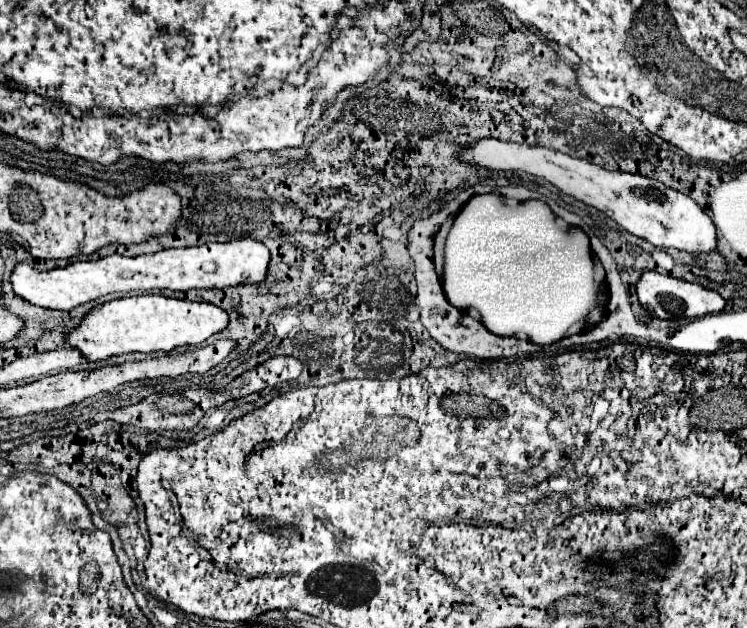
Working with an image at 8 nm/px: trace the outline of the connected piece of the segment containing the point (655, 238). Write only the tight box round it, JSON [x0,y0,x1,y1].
[457,137,717,253]

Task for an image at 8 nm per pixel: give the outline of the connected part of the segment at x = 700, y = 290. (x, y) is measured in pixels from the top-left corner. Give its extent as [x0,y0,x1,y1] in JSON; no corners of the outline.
[637,271,725,319]

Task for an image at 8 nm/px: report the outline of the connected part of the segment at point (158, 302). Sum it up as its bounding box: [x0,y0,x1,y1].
[65,295,229,361]

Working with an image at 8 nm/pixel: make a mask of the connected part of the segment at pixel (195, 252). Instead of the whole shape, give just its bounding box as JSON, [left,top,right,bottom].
[11,239,269,311]

